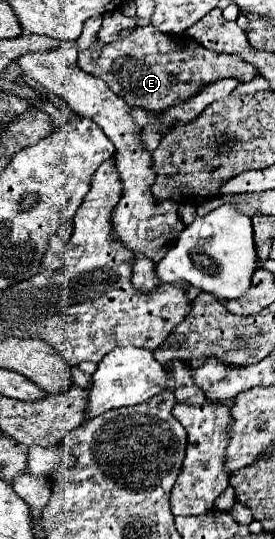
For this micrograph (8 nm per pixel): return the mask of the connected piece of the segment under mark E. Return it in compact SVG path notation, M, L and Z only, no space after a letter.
M138 26L132 30L132 34L112 44L100 44L100 38L96 36L86 50L78 52L78 66L96 78L102 78L126 104L152 112L160 112L174 102L196 94L202 84L220 78L238 78L248 82L258 74L252 64L246 64L236 56L206 50L184 34L162 34L154 26Z

